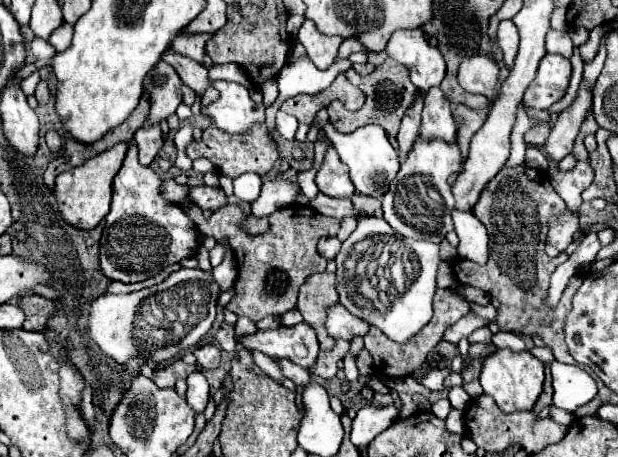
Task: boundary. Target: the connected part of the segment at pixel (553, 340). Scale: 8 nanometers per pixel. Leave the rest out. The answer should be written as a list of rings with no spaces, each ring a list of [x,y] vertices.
[[[527,164],[519,168],[503,168],[495,176],[495,180],[487,184],[479,202],[473,208],[473,214],[489,230],[489,238],[491,238],[489,262],[485,266],[479,266],[479,264],[473,264],[471,260],[455,258],[453,272],[461,286],[481,288],[483,292],[487,292],[489,296],[501,302],[499,316],[495,320],[501,330],[509,330],[523,336],[541,336],[541,340],[553,350],[559,362],[575,364],[563,340],[563,318],[569,310],[569,302],[575,290],[585,280],[585,274],[575,274],[567,284],[559,304],[551,310],[545,308],[550,276],[557,266],[567,261],[565,258],[569,258],[565,252],[551,258],[545,254],[545,248],[543,248],[549,218],[555,214],[561,214],[563,210],[565,210],[565,202],[553,190],[547,172],[539,172]]]

